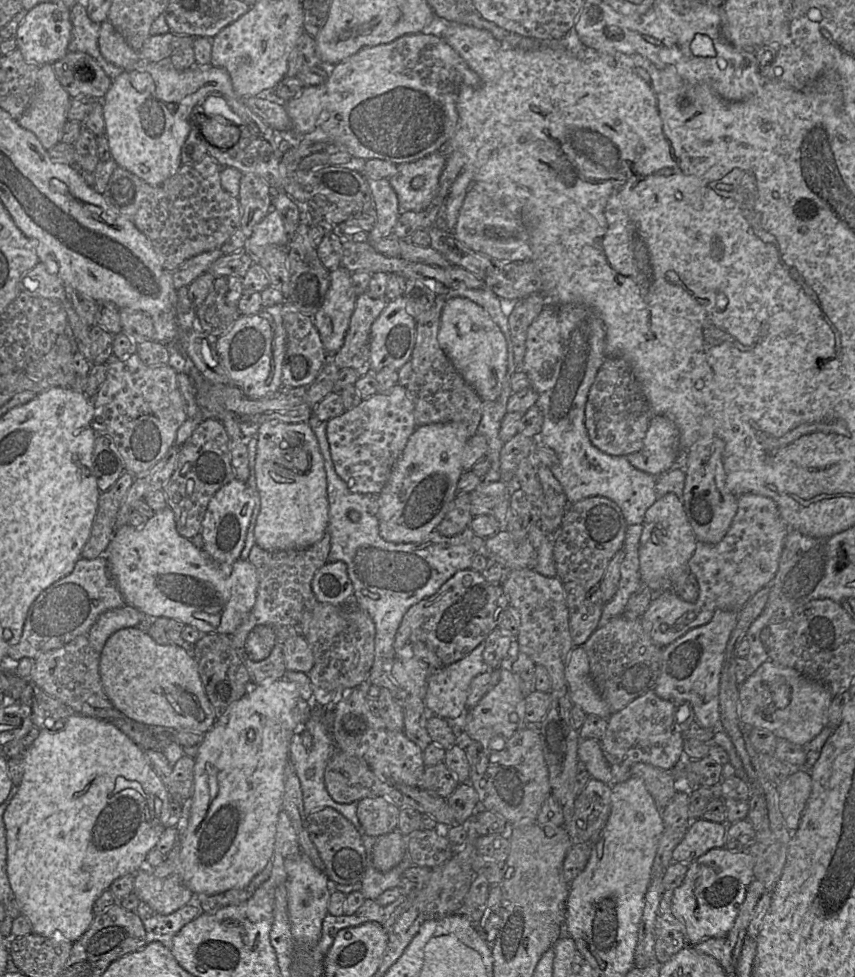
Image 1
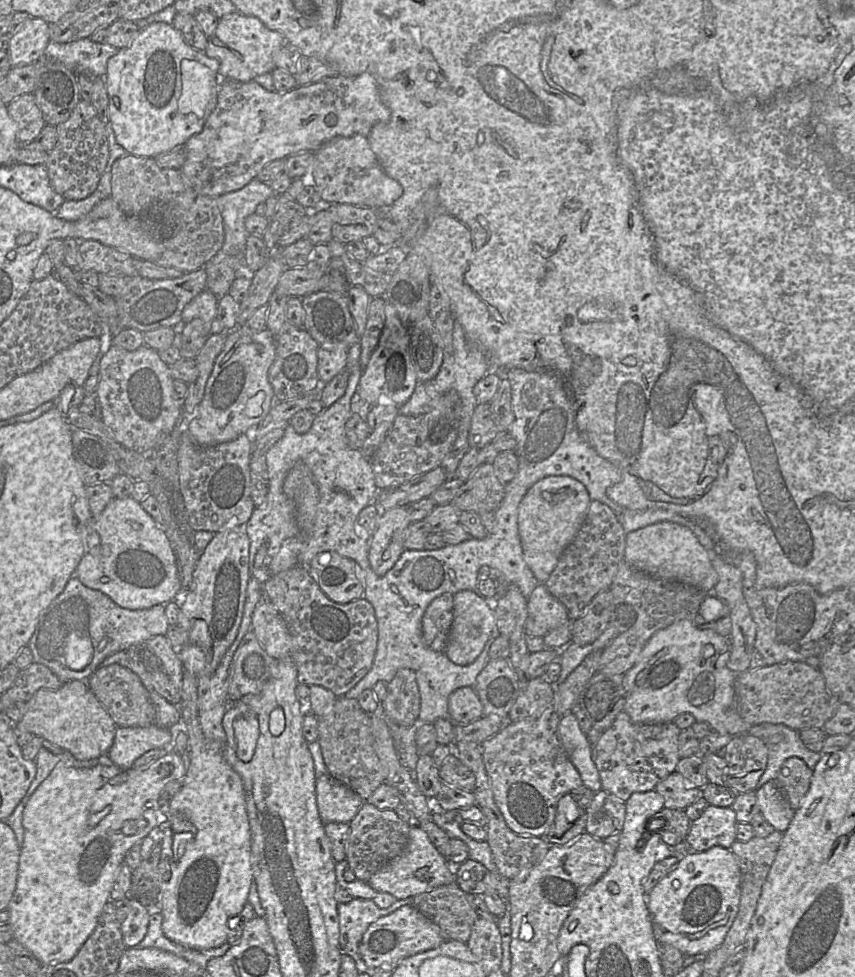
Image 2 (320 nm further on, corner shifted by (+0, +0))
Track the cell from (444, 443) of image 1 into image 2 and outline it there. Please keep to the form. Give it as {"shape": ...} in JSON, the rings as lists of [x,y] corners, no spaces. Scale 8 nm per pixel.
{"shape":[[[406,506],[381,512],[369,548],[370,566],[376,575],[383,576],[394,567],[405,550],[404,541],[411,523]]]}

